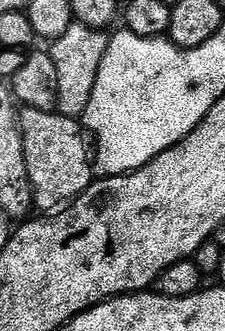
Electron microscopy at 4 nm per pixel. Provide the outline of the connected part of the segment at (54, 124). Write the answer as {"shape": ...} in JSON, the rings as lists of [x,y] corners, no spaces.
{"shape":[[[21,110],[22,149],[26,149],[26,169],[30,173],[33,206],[50,215],[84,194],[94,181],[94,159],[86,131],[77,120],[56,111]]]}

